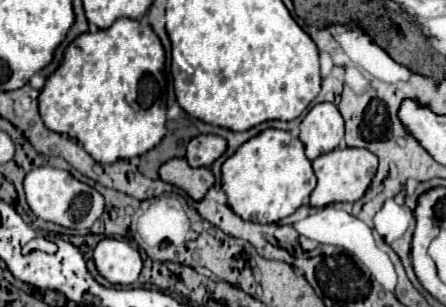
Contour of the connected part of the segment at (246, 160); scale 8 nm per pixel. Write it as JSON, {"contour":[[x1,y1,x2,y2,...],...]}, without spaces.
{"contour":[[267,128,241,144,235,154,223,162,221,188,229,208,237,216,257,224,271,224,293,214,307,202,315,188,315,174,297,136,285,130]]}

